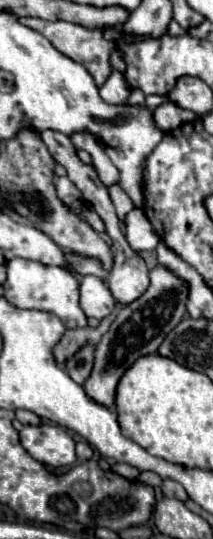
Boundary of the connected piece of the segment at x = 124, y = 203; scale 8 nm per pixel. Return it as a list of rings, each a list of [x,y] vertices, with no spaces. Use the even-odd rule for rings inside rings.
[[[118,183],[110,185],[110,187],[108,187],[108,193],[110,193],[110,199],[112,199],[112,203],[114,203],[114,209],[116,209],[118,219],[124,221],[124,213],[128,213],[128,209],[134,209],[130,197],[122,191],[122,187],[120,187]]]

